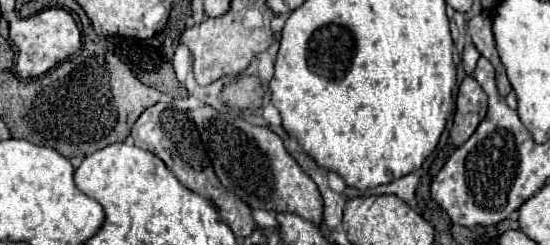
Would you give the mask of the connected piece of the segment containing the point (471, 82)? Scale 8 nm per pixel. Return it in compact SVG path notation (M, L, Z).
M467 76L459 86L457 94L457 112L451 128L453 146L465 144L479 126L479 122L485 118L485 114L487 114L487 94L483 92L483 88L477 84L475 78Z

